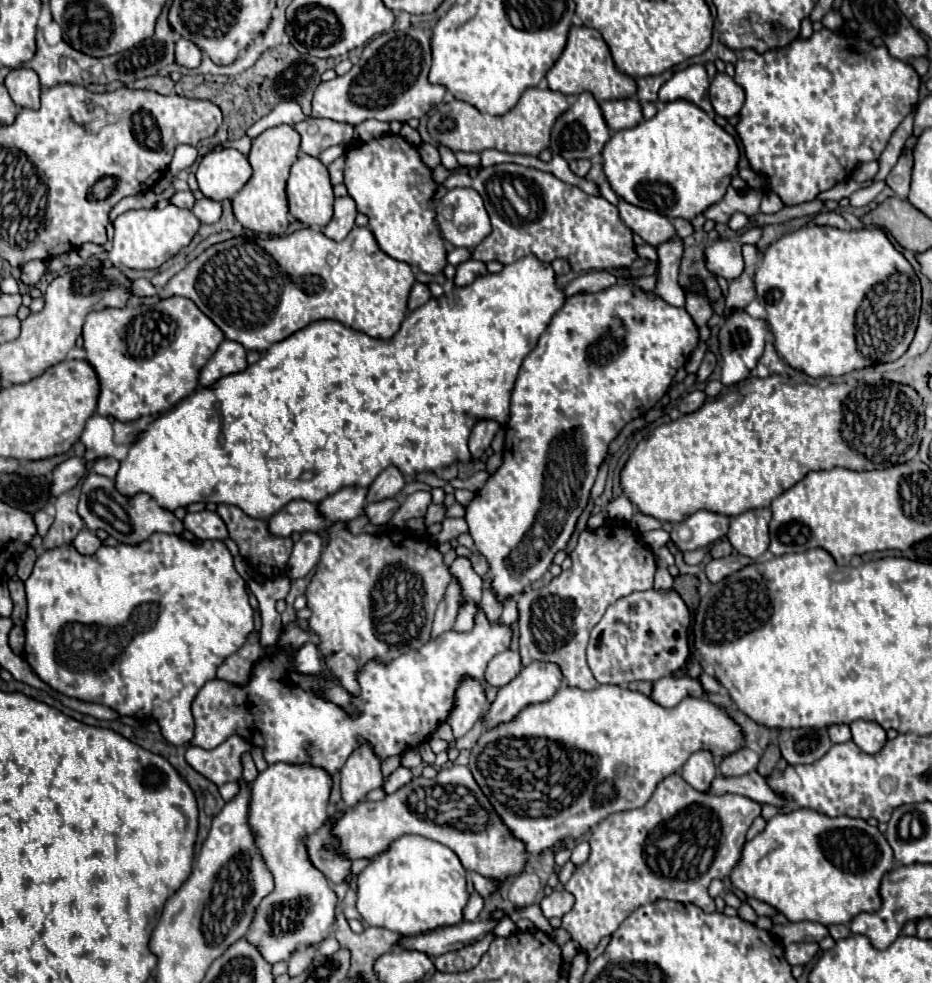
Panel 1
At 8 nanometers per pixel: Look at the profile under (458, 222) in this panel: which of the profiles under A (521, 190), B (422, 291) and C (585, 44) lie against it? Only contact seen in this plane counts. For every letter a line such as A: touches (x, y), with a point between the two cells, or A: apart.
A: touches (484, 207)
B: apart
C: apart

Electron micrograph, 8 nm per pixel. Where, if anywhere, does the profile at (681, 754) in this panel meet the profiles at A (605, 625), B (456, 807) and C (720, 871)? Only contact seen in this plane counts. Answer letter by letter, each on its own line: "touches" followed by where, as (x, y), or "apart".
A: touches (612, 684)
B: touches (496, 812)
C: touches (632, 807)

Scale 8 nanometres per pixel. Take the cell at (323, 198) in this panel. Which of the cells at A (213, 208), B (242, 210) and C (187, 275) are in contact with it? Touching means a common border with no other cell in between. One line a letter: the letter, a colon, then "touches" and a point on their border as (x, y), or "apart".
A: apart
B: touches (286, 184)
C: touches (313, 229)

